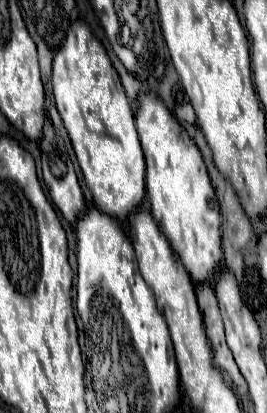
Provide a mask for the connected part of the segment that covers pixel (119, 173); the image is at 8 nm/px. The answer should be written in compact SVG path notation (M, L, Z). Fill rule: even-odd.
M74 21L65 36L52 71L56 107L96 207L124 223L144 199L144 155L135 116L106 49L88 25Z

